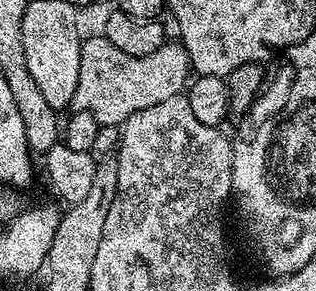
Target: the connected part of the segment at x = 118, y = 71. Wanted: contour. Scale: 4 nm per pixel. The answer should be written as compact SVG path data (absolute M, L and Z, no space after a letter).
M105 36L87 37L80 48L80 80L72 106L75 111L90 112L99 126L121 127L140 108L152 108L152 104L179 97L191 78L190 57L177 41L167 41L149 56L128 56Z

